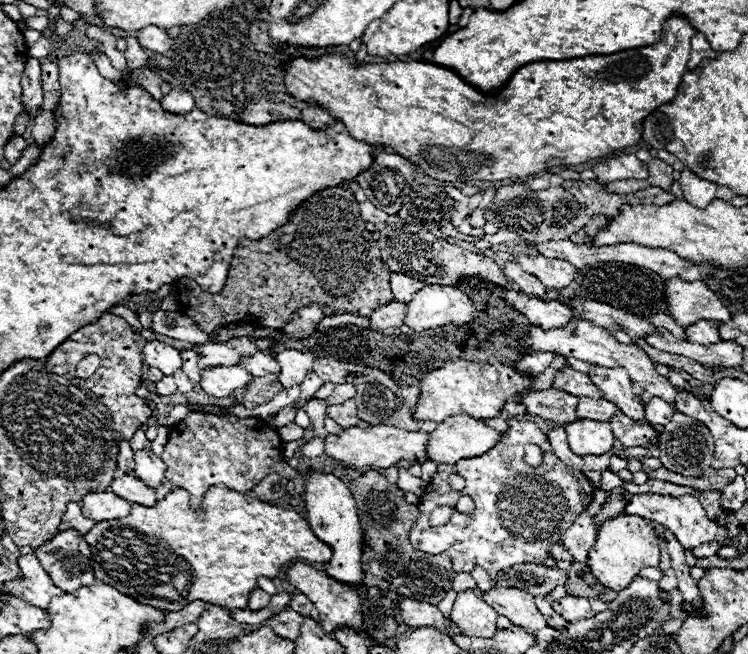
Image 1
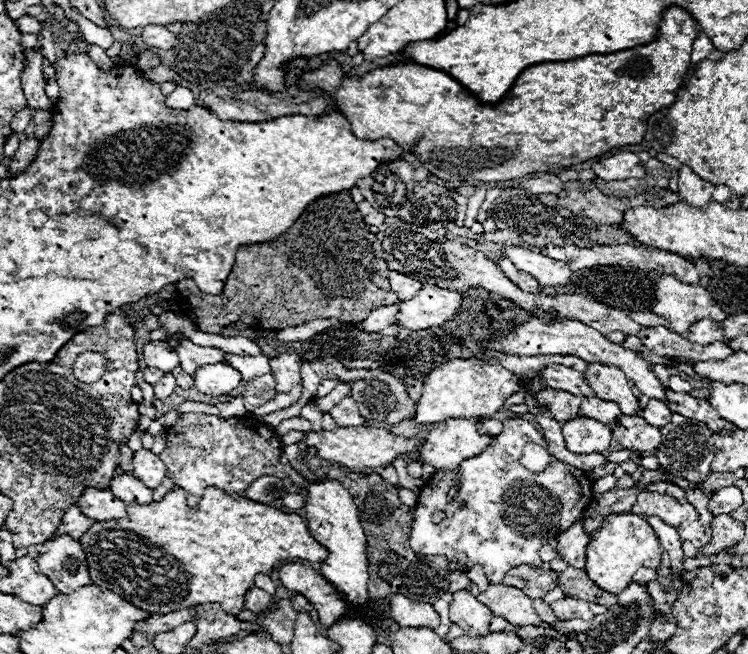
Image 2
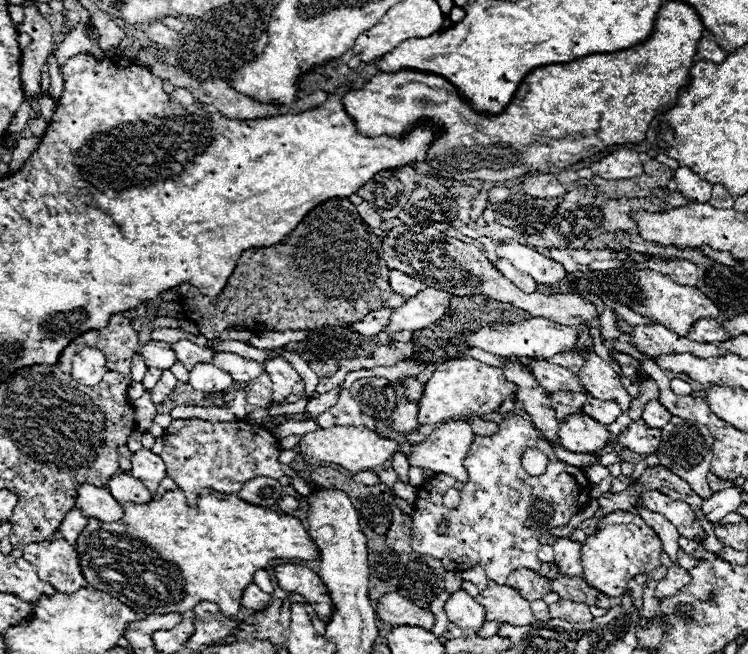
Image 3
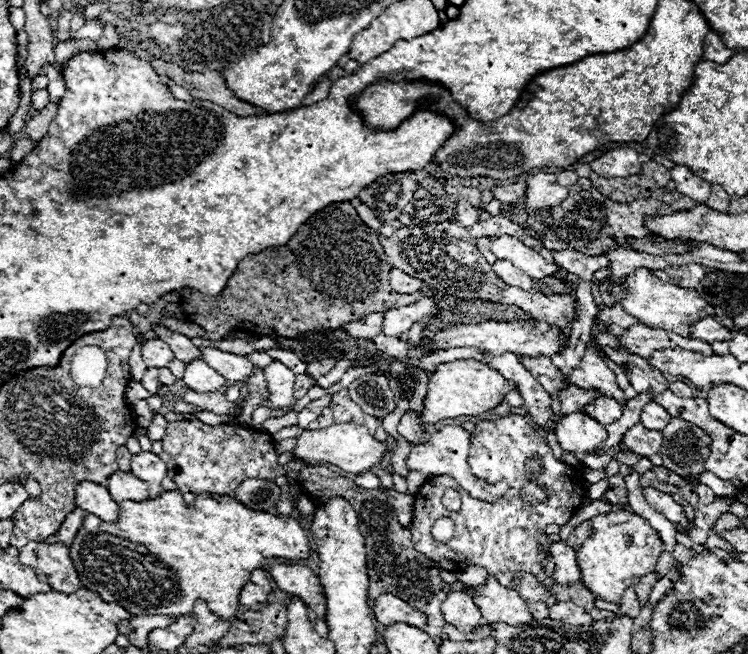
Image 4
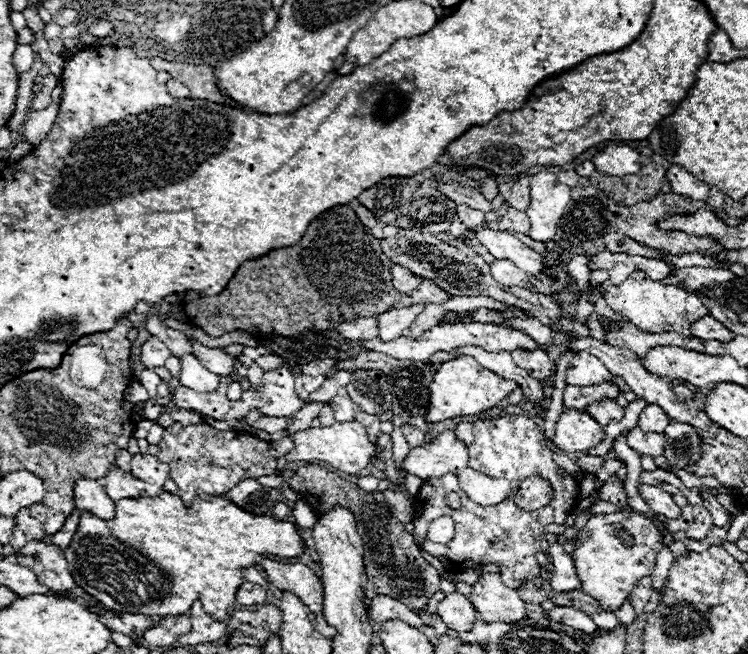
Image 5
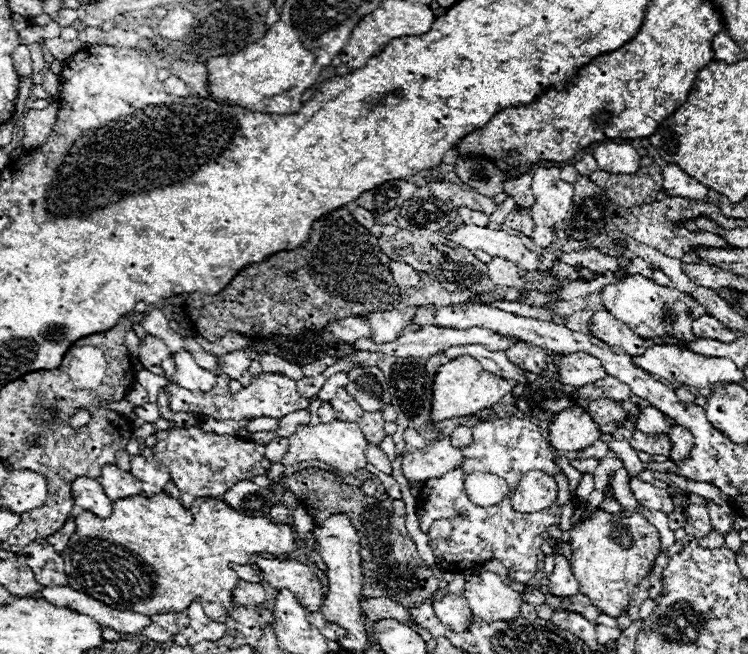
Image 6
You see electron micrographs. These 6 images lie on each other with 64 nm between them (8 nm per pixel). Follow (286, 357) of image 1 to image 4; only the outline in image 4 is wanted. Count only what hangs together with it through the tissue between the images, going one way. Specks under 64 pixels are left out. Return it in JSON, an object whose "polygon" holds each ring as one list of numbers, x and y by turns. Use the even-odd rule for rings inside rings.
{"polygon":[[278,360,268,364,264,368,264,372,266,372,266,380,268,380,268,390,270,390,270,398,264,402,264,406,286,408,286,406,296,404,296,398,294,398,296,374]]}

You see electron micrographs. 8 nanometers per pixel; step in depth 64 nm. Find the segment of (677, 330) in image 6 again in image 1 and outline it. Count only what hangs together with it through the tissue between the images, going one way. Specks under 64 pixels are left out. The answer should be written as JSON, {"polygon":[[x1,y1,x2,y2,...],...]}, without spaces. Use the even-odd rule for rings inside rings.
{"polygon":[[670,278,666,288,668,314,678,326,686,328,700,318,716,318,716,322,726,322,732,318,728,308,720,298,702,282,686,282,682,278]]}

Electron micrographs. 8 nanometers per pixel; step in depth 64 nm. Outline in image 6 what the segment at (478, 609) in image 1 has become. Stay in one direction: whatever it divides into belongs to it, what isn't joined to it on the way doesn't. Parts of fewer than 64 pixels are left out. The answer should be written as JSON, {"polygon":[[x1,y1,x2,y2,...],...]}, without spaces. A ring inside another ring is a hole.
{"polygon":[[446,594,440,602,434,604,434,614,454,632,468,630,472,622,472,610,466,598,460,594]]}

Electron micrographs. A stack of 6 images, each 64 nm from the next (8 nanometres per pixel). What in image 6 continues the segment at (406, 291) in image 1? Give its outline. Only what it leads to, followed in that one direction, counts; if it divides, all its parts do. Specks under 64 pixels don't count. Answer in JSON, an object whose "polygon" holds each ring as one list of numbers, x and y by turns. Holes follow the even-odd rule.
{"polygon":[[390,262,390,270,392,270,396,286,400,286,402,290,414,288,420,282,420,274,412,266,408,266,404,262]]}

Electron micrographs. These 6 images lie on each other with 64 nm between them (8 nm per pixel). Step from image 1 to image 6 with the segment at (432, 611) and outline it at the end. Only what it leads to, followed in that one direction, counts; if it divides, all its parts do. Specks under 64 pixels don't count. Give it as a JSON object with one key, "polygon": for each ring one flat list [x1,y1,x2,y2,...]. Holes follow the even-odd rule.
{"polygon":[[386,596,364,598,362,610,364,610,364,616,374,620,374,622,384,620,384,618,392,618,392,620,400,620,400,622,406,622,406,624,414,624,410,612,402,604,386,598]]}

